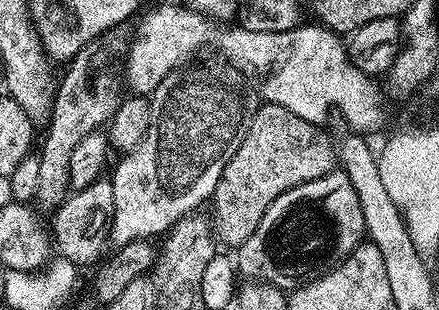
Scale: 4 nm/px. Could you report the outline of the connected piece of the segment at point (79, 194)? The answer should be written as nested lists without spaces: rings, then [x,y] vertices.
[[[99,176],[83,190],[75,189],[62,199],[53,214],[52,237],[57,253],[79,268],[92,265],[101,256],[102,245],[104,247],[107,245],[110,237],[110,221],[114,219],[114,197],[110,178]]]

